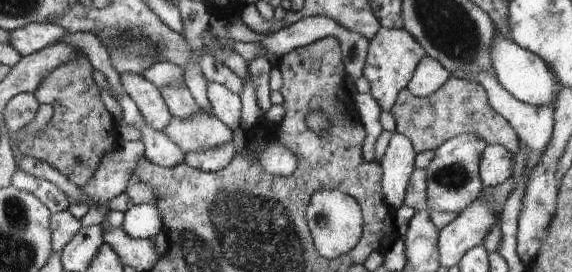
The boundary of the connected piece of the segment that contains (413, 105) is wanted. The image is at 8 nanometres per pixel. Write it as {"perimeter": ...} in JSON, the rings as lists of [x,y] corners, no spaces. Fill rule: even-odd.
{"perimeter":[[[450,76],[440,88],[430,96],[412,96],[407,88],[400,90],[396,102],[390,110],[396,120],[396,131],[412,142],[415,153],[435,151],[444,142],[462,134],[476,134],[488,145],[504,146],[512,157],[518,154],[518,134],[510,122],[498,114],[488,102],[486,90],[474,80]]]}

